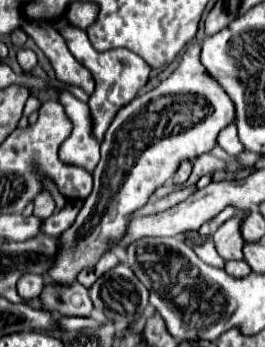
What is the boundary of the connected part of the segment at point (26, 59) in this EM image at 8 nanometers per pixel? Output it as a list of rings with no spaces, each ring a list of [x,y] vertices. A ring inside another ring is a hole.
[[[23,47],[17,51],[17,61],[19,61],[23,73],[31,73],[31,69],[37,65],[37,55],[31,49]]]

